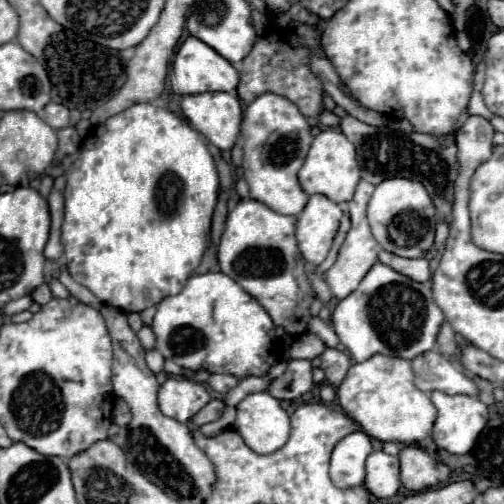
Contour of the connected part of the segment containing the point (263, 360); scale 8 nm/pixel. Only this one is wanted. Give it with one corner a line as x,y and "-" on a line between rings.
224,273
192,275
178,295
162,299
154,315
152,331
156,335
156,349
162,353
162,357
172,359
176,365
192,371
206,369
208,373
230,373
238,379
250,375
262,377
270,371
272,365
282,359
282,347
276,337
276,327
266,309

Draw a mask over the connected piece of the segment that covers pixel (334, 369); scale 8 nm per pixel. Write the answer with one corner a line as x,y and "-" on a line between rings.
326,349
322,353
322,369
326,373
326,381
334,387
338,387
344,379
344,375
348,373
348,367
352,365
350,357
344,353
344,351
338,351
338,349

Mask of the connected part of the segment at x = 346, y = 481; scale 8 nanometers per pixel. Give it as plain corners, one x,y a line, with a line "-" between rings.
354,431
338,441
330,459
330,479
338,489
350,489
364,483
364,461
372,453
370,437

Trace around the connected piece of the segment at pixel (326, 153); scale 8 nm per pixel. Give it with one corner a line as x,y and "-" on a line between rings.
336,127
322,129
314,137
308,157
302,165
302,169
298,171
298,181
300,181
300,187
308,195
320,193
320,195
326,195
328,199
332,199
334,203
346,203
352,199
354,189
360,181
360,167
356,163
356,149
352,147
352,143
344,137
344,133
340,129
336,129

